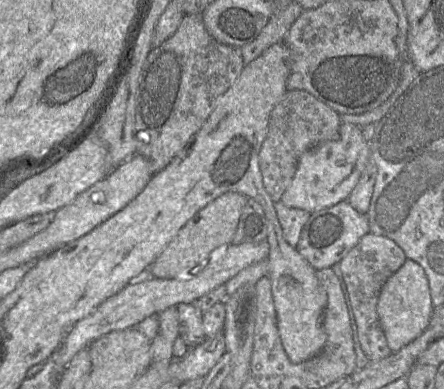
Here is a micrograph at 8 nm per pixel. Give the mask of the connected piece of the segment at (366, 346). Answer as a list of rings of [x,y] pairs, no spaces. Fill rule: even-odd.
[[[368,232],[339,262],[353,309],[359,342],[369,361],[383,359],[392,353],[379,323],[377,303],[383,286],[406,259],[404,251],[394,240]]]

